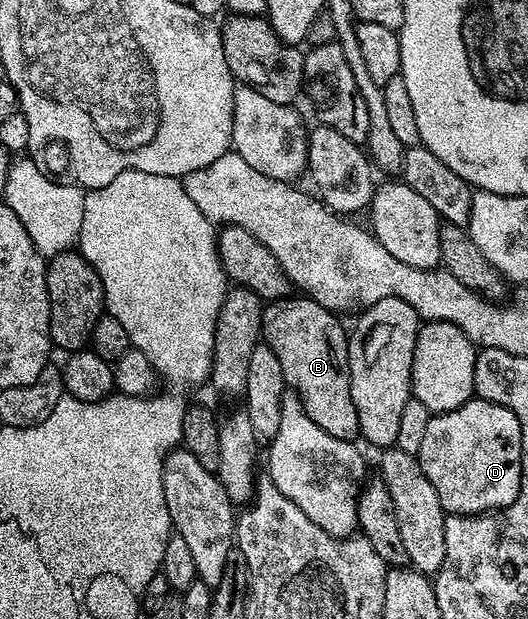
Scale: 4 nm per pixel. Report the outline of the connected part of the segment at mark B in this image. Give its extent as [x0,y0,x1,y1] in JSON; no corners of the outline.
[262,294,359,441]

